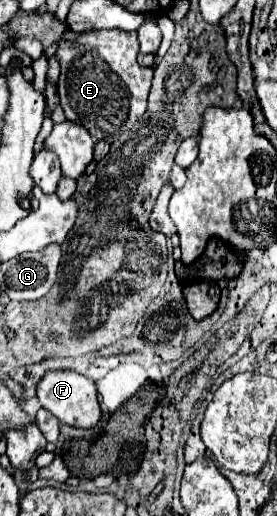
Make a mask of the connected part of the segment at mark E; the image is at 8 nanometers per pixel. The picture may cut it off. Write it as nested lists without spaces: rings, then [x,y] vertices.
[[[120,28],[88,30],[88,32],[82,32],[76,40],[58,42],[56,58],[60,62],[62,74],[60,74],[56,90],[58,90],[60,104],[66,112],[66,118],[70,122],[82,124],[94,140],[112,142],[118,134],[130,130],[140,120],[140,116],[148,110],[148,94],[150,94],[150,86],[152,86],[154,68],[140,66],[136,56],[138,56],[138,38],[136,38],[134,30],[132,32],[126,32]]]

